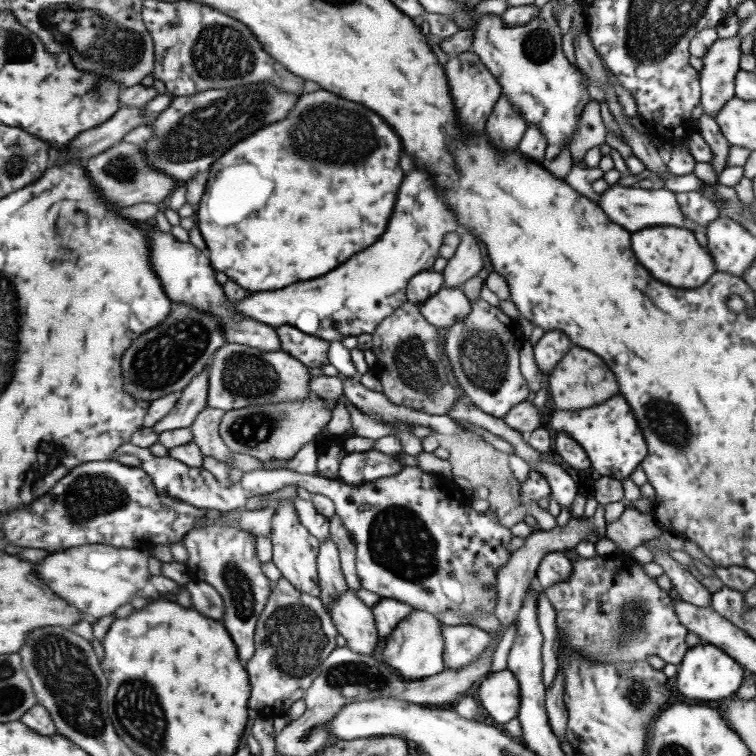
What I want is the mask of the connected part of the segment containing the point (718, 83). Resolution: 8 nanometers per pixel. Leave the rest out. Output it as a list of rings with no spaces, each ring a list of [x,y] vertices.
[[[737,34],[733,38],[715,40],[709,50],[705,52],[703,70],[699,72],[699,84],[701,84],[701,100],[705,116],[717,118],[719,110],[725,108],[725,104],[735,98],[735,74],[739,72],[739,60],[741,60],[741,44],[743,34]]]

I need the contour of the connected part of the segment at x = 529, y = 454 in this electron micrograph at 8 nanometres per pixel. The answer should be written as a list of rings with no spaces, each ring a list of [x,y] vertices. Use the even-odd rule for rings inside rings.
[[[461,398],[461,400],[457,400],[455,402],[455,406],[447,412],[447,416],[451,418],[451,420],[455,420],[455,422],[471,422],[471,424],[475,424],[475,426],[481,426],[481,428],[485,428],[487,432],[491,432],[491,434],[495,434],[495,436],[501,436],[505,442],[509,442],[511,446],[513,446],[513,452],[515,452],[515,456],[519,456],[529,468],[531,468],[531,472],[539,472],[539,474],[543,474],[545,476],[545,480],[547,480],[547,484],[549,484],[549,490],[551,490],[551,498],[559,504],[559,506],[563,506],[563,508],[567,508],[567,512],[569,512],[569,508],[571,508],[571,502],[573,502],[573,496],[575,494],[579,494],[581,490],[577,488],[577,484],[571,480],[571,476],[565,472],[565,468],[561,466],[561,464],[551,464],[551,462],[545,462],[545,460],[541,460],[541,452],[539,450],[533,450],[527,442],[525,442],[525,434],[521,434],[521,432],[517,432],[517,430],[513,430],[513,428],[509,428],[505,422],[503,422],[503,418],[493,418],[493,416],[487,416],[487,414],[483,414],[481,410],[477,410],[477,408],[473,408],[471,404],[467,404],[467,400],[465,398]]]

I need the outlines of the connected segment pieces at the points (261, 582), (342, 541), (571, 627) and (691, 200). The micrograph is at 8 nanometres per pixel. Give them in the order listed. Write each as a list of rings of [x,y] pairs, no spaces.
[[[219,512],[205,520],[205,528],[193,528],[187,538],[185,546],[189,550],[189,574],[197,582],[209,582],[219,590],[225,598],[225,618],[223,624],[229,628],[231,638],[235,638],[235,646],[239,648],[241,660],[253,660],[259,652],[255,646],[255,636],[259,628],[259,620],[267,608],[267,602],[273,594],[273,582],[261,570],[261,558],[257,550],[257,536],[239,528],[237,524],[221,526],[221,518],[227,518],[233,512]]]
[[[339,514],[335,518],[331,518],[331,534],[341,550],[343,570],[345,570],[351,590],[363,590],[363,584],[359,580],[359,570],[357,570],[357,542]]]
[[[623,552],[613,556],[593,556],[593,558],[573,558],[571,560],[573,574],[567,580],[557,582],[555,586],[541,588],[545,592],[551,608],[555,610],[555,626],[557,632],[565,638],[569,650],[579,652],[589,662],[647,662],[649,656],[663,660],[665,664],[681,664],[685,652],[689,650],[685,644],[687,630],[679,624],[673,612],[673,598],[669,592],[661,590],[655,584],[655,578],[643,572],[643,564],[635,562]]]
[[[677,192],[675,202],[677,202],[681,214],[689,222],[695,222],[699,226],[707,226],[709,222],[721,218],[717,208],[709,200],[701,198],[699,192]]]

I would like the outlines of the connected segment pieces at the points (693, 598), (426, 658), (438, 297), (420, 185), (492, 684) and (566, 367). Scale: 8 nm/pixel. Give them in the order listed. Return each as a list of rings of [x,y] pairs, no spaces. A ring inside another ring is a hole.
[[[651,550],[651,552],[653,552],[653,562],[657,562],[663,568],[663,572],[671,580],[671,586],[675,586],[679,600],[693,604],[697,608],[709,608],[711,606],[713,596],[689,574],[687,566],[673,562],[671,556],[667,556],[665,552],[657,552],[657,550]]]
[[[413,612],[409,614],[395,634],[385,638],[385,646],[381,652],[381,662],[385,662],[393,672],[399,674],[399,678],[405,680],[427,680],[429,676],[441,674],[447,670],[447,662],[443,658],[443,652],[447,650],[447,642],[443,640],[443,620],[439,620],[433,614],[427,612]]]
[[[443,288],[437,292],[429,302],[419,304],[423,316],[439,326],[439,328],[449,328],[451,324],[457,324],[459,320],[465,320],[467,314],[471,312],[471,300],[463,294],[461,288]]]
[[[413,170],[405,180],[403,190],[399,190],[399,208],[395,208],[391,228],[387,228],[379,244],[349,258],[343,268],[319,280],[291,284],[281,292],[255,292],[245,300],[233,302],[233,306],[251,320],[273,328],[289,324],[303,334],[329,342],[347,336],[357,338],[359,334],[373,336],[383,320],[409,302],[409,282],[421,272],[431,272],[435,260],[443,258],[441,250],[447,234],[459,230],[457,216],[451,212],[451,206],[447,206],[447,194],[433,188],[433,180],[425,170]]]
[[[501,670],[491,674],[489,678],[483,678],[477,696],[481,706],[499,726],[509,722],[511,718],[517,718],[519,714],[519,684],[509,670]]]
[[[571,346],[571,350],[559,360],[559,364],[551,370],[551,374],[547,378],[549,378],[549,394],[551,394],[555,410],[577,412],[583,408],[599,406],[605,400],[609,400],[611,396],[619,394],[619,384],[615,382],[611,370],[603,364],[603,360],[599,360],[599,356],[593,356],[591,352],[587,352],[579,346]]]

